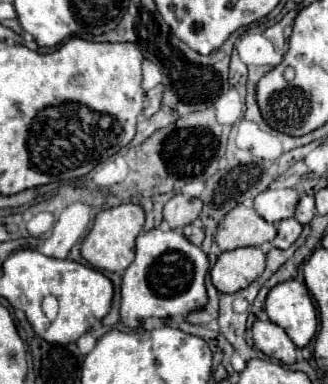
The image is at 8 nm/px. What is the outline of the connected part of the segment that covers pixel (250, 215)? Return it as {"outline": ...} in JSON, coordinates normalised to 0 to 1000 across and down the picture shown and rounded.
{"outline":[[[710,539],[662,591],[662,638],[674,654],[710,654],[747,638],[802,638],[845,612],[838,586],[814,581],[771,539]]]}

